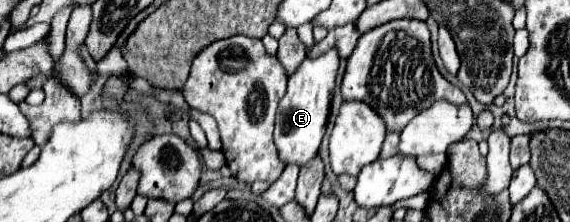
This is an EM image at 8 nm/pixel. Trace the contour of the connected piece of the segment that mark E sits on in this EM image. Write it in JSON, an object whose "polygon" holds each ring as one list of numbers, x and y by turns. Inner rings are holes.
{"polygon":[[328,49,320,57,306,57,300,67,288,77,288,91,278,103,274,129,274,143,278,147,280,159,286,165,306,165,310,159,316,157,330,115,330,93,336,87,338,67,340,57,336,49]]}

